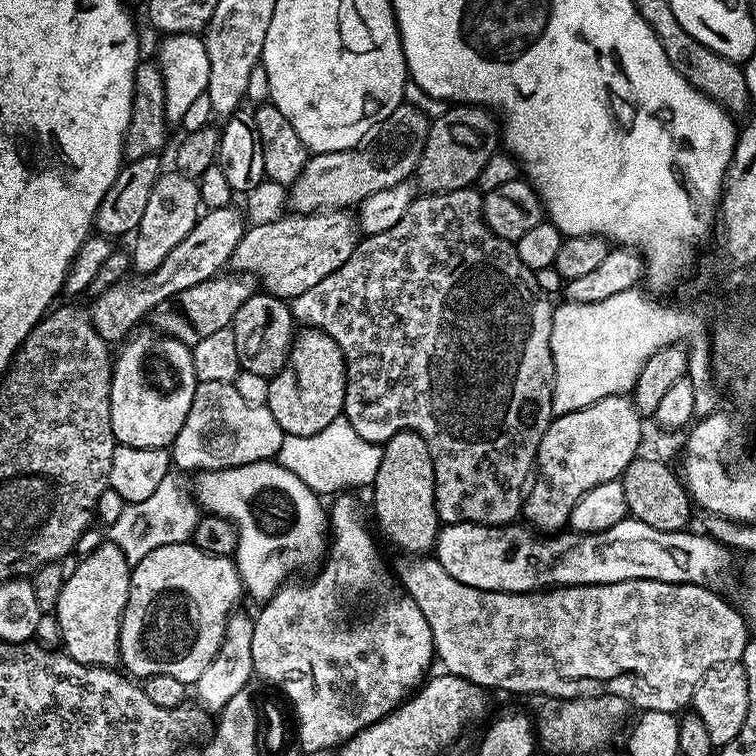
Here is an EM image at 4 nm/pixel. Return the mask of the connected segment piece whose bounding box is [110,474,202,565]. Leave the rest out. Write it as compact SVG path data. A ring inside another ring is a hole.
M169 474L162 478L158 490L154 490L154 494L150 494L150 498L143 502L125 504L118 522L110 525L111 543L116 544L122 554L126 554L129 564L137 564L139 560L146 558L146 554L150 554L150 550L158 550L158 546L191 541L200 521L202 508L189 485L188 488L184 485L185 477L176 475L180 474Z

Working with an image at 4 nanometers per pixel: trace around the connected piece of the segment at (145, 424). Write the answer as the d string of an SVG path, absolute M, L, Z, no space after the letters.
M155 330L137 331L123 341L124 349L114 356L112 389L110 390L110 422L117 444L139 448L168 448L182 430L194 390L198 383L194 374L192 350L173 336Z

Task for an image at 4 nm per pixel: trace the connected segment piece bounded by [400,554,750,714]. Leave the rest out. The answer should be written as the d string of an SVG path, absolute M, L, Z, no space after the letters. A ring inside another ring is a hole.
M412 554L407 557L408 560L400 568L400 584L403 591L410 597L418 606L418 610L422 610L422 615L426 618L426 622L430 622L430 634L434 638L434 646L436 647L435 659L438 664L441 664L443 671L450 676L461 676L463 680L469 680L471 684L477 684L479 688L491 690L497 688L500 692L537 692L537 697L540 698L572 698L577 695L576 684L578 680L594 680L596 682L604 682L606 680L614 680L620 676L630 676L634 683L637 684L636 688L632 689L626 696L633 705L636 704L640 710L650 711L666 711L671 713L679 713L681 710L687 709L692 702L692 695L698 686L698 682L702 682L702 678L706 674L706 670L710 670L714 666L718 666L722 662L734 662L735 660L743 661L744 651L750 639L750 629L744 622L743 615L735 607L732 608L726 601L720 597L719 591L704 588L700 584L671 584L670 582L654 582L653 580L631 580L630 582L614 582L613 584L571 584L565 588L546 588L538 592L487 592L486 590L478 590L474 586L466 586L462 582L458 582L458 578L450 578L450 574L446 574L446 570L442 566L442 562L436 560L435 555L432 554Z

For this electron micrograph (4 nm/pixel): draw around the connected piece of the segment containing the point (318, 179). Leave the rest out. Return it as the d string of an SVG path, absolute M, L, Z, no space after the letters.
M401 102L379 121L375 133L376 144L365 143L337 152L309 155L302 174L298 174L298 178L290 185L291 211L299 214L348 210L361 204L370 194L378 194L378 190L390 190L390 186L398 186L398 182L408 180L422 158L429 123L430 116L422 109Z

